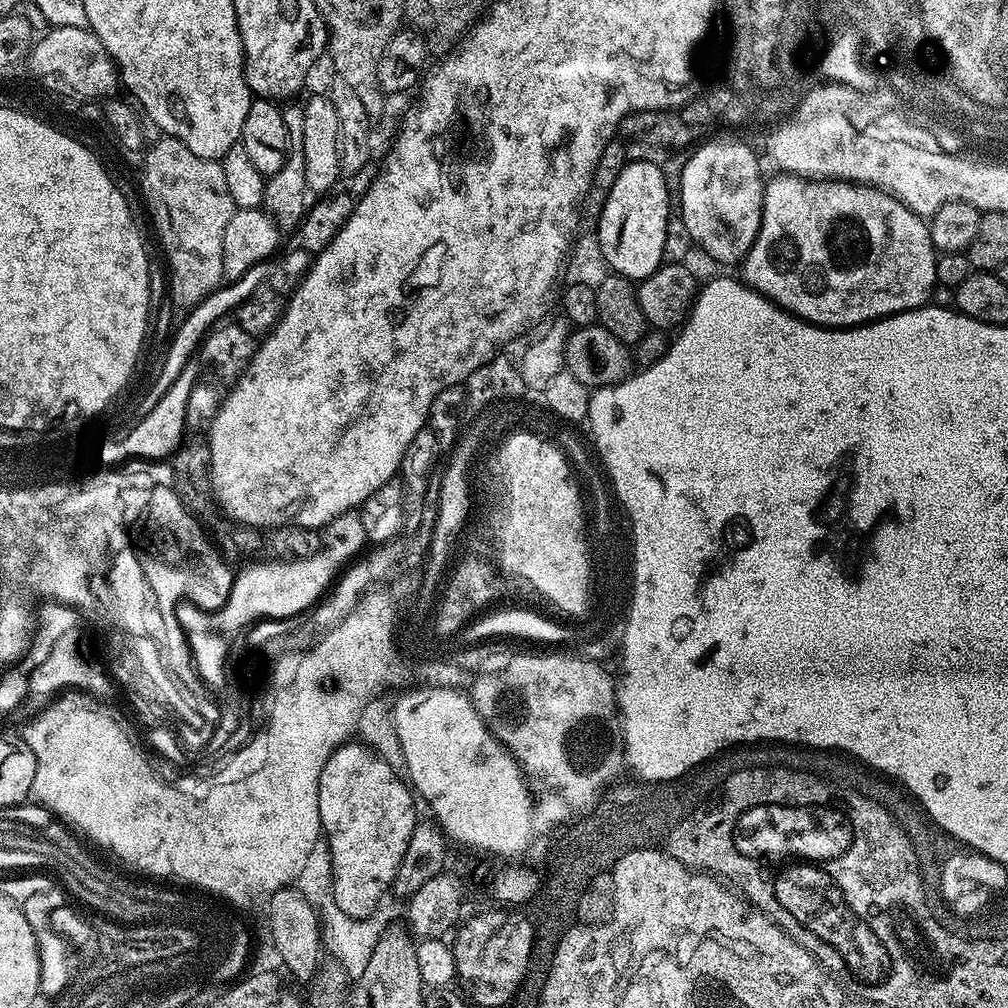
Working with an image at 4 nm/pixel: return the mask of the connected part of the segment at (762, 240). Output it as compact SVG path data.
M776 174L764 186L760 233L742 261L742 280L777 308L791 312L797 320L819 324L822 328L855 328L897 312L925 307L937 285L937 255L927 223L895 195L849 180Z

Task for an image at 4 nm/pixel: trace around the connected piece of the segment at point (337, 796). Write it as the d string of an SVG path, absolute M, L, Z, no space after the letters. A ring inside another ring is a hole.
M361 742L341 744L322 770L318 810L320 827L326 840L328 836L328 852L332 855L330 900L350 919L369 919L384 891L391 889L406 846L410 846L410 834L414 834L418 822L417 801L413 789L398 777L396 770Z

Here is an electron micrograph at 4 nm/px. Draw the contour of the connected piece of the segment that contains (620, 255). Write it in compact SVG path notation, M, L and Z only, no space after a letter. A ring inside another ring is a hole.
M641 160L625 163L615 173L605 196L604 206L599 209L598 229L604 262L615 275L627 276L633 282L642 281L654 274L664 260L669 210L663 167Z

